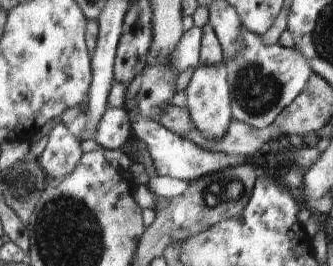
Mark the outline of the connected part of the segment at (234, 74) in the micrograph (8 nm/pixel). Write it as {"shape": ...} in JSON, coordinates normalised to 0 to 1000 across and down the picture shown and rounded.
{"shape":[[[736,102],[721,113],[721,195],[670,233],[694,327],[694,440],[778,489],[778,477],[802,481],[823,466],[829,440],[913,342],[928,289],[946,267],[886,180],[859,180],[832,162],[808,177],[784,154],[784,132],[766,132]]]}

